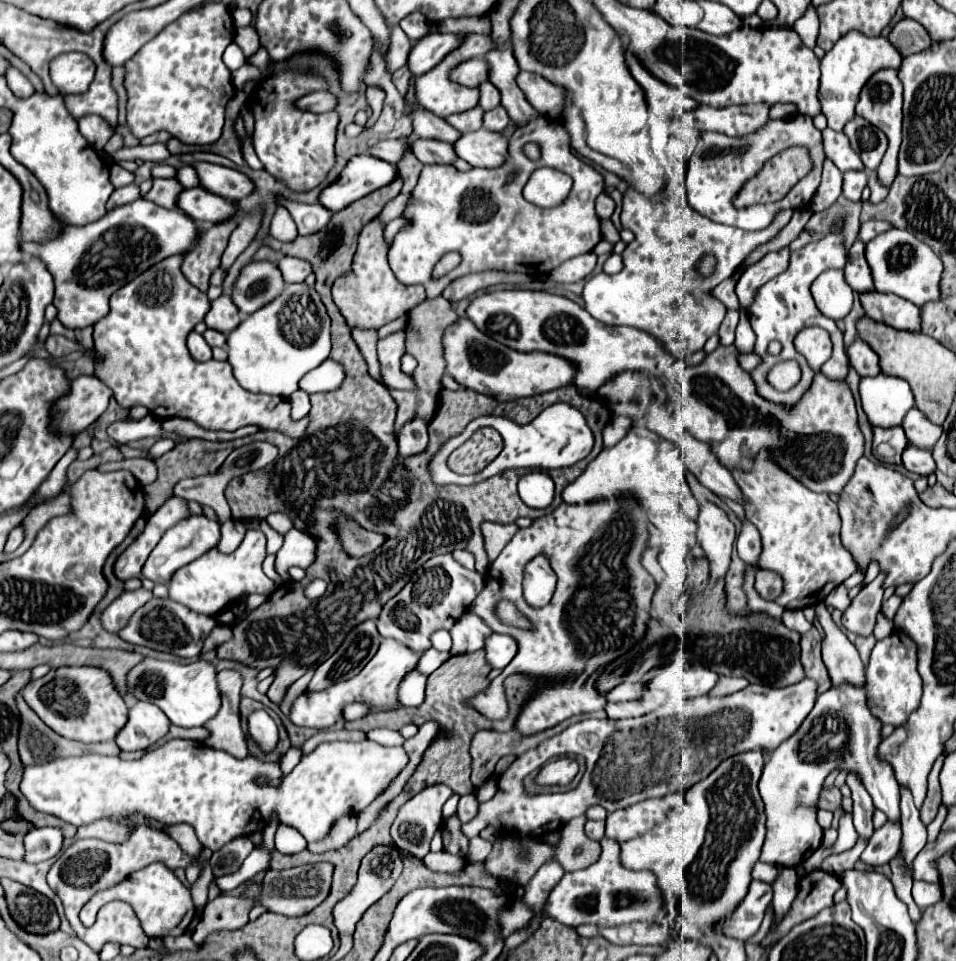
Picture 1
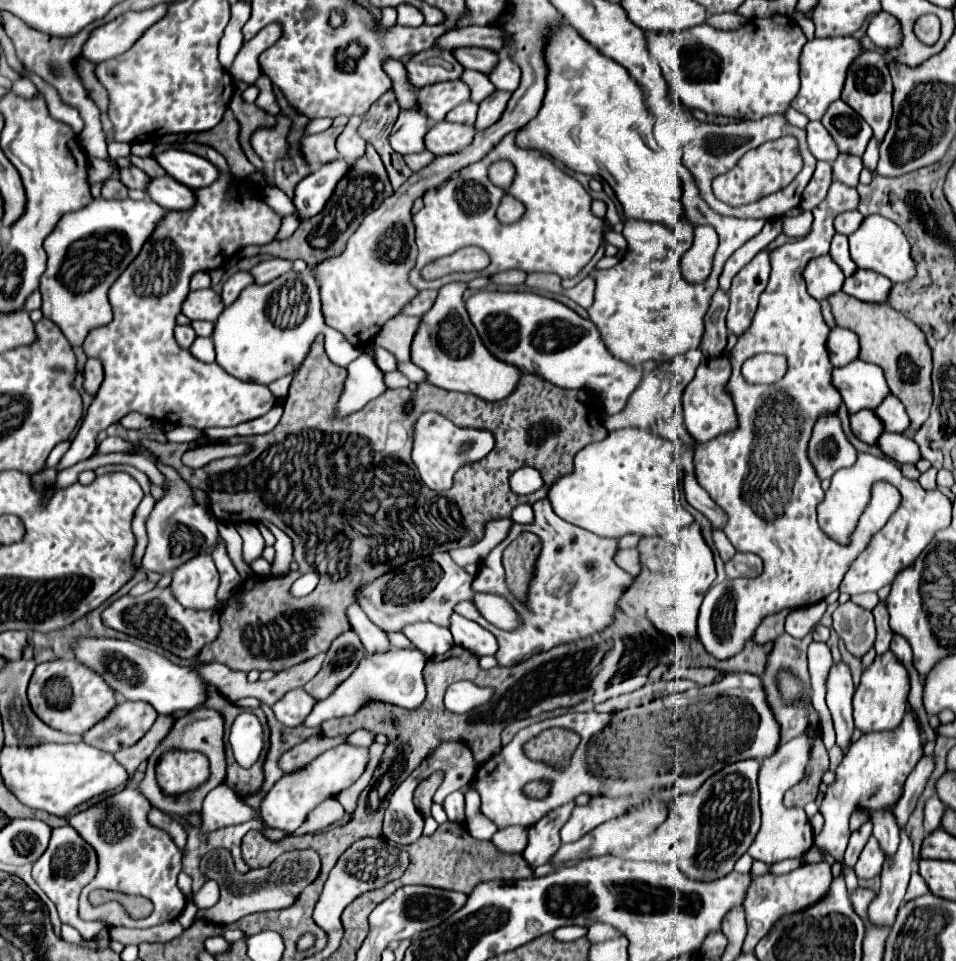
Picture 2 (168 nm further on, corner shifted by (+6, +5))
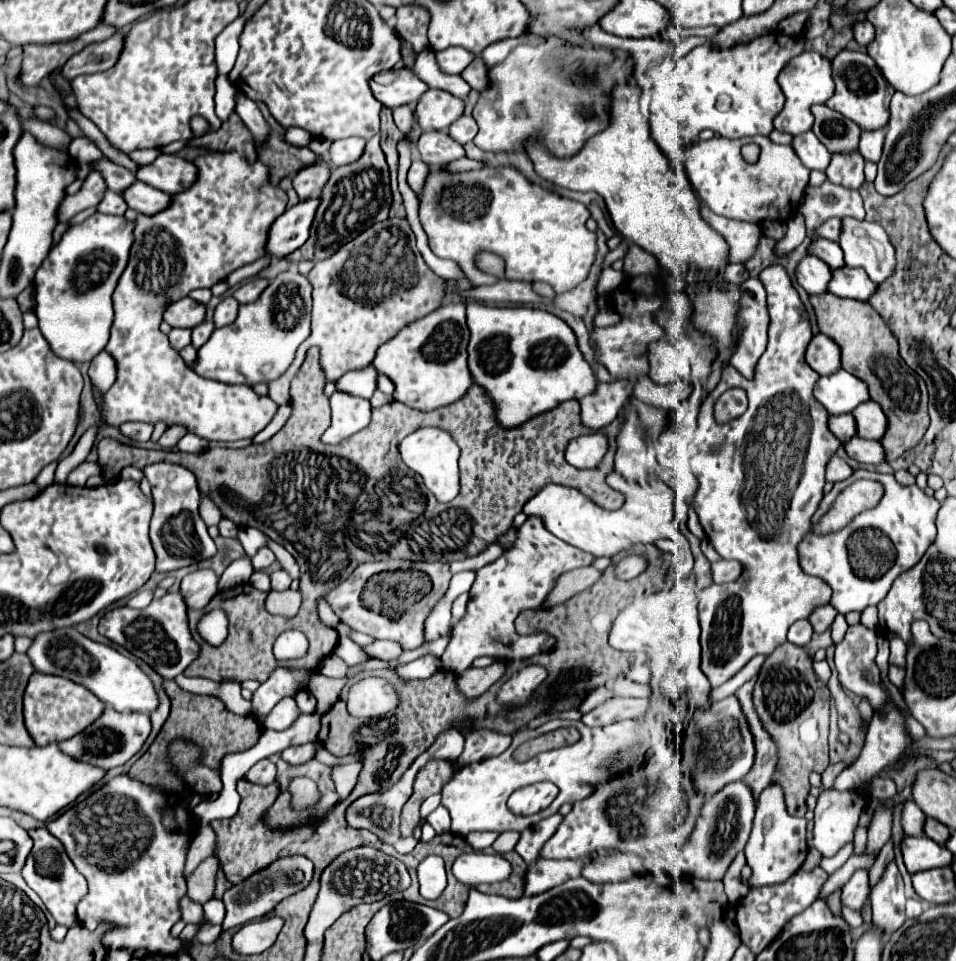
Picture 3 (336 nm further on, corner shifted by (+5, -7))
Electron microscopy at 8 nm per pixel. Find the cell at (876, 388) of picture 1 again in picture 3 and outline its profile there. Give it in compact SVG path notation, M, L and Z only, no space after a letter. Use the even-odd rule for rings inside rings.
M841 369L831 375L819 377L813 395L827 409L827 413L833 415L851 413L861 401L869 399L867 385Z

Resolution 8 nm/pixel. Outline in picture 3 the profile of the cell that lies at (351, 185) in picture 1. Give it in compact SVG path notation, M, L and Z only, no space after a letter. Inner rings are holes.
M317 197L301 201L277 217L267 233L265 245L265 251L271 255L271 259L283 259L307 241L309 227L313 223L313 211L317 211Z

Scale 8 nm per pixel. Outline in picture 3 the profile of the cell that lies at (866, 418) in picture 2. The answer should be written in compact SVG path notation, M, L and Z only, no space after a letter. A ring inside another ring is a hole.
M849 413L829 415L827 425L829 425L829 431L831 431L841 443L849 441L849 437L855 437L855 433L853 433L853 415L849 415Z

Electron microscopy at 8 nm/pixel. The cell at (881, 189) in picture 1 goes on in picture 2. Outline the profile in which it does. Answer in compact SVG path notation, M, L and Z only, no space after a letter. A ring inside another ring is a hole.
M872 137L872 141L868 143L868 149L866 153L862 155L862 161L864 161L864 167L872 171L872 175L876 175L876 165L878 165L878 145L876 145L876 139Z

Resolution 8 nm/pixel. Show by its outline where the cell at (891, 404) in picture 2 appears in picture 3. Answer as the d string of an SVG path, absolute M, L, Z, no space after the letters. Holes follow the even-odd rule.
M865 401L857 405L851 415L855 417L859 437L879 441L881 433L885 433L885 413L881 413L881 407L875 401Z

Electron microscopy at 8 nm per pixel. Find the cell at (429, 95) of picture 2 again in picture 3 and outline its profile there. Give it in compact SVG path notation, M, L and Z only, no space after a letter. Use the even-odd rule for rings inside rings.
M427 89L417 103L415 115L421 131L445 131L453 119L463 115L463 99L441 89Z

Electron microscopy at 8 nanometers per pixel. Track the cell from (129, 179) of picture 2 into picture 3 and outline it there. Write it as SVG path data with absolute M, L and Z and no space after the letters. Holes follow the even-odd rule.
M107 157L95 161L93 169L101 173L101 177L105 179L107 189L113 189L115 193L121 193L123 189L127 189L129 185L133 185L137 181L135 175L127 167L121 167L121 165L109 161Z

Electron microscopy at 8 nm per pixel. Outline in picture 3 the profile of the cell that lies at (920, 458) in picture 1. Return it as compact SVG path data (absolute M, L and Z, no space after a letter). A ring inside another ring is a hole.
M853 437L847 443L843 443L845 453L859 461L859 463L883 463L885 461L885 451L881 449L879 441L869 441L869 439L861 439L861 437Z

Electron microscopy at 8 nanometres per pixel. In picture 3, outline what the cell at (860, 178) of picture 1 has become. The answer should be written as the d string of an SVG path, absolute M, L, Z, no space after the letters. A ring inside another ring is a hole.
M859 151L833 153L831 163L825 169L825 175L835 185L843 185L843 187L849 187L849 189L859 189L865 181L863 167L865 167L865 159L861 157Z

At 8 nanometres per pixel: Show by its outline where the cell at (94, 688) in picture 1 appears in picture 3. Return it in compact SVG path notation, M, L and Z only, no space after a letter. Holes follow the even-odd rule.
M33 673L23 695L25 727L37 745L59 743L81 733L81 729L91 725L101 715L101 711L103 711L103 703L97 701L97 697L89 693L89 689L57 675Z

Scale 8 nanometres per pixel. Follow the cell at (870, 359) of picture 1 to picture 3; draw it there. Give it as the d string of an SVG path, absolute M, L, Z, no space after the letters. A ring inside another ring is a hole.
M817 333L805 349L805 363L819 375L835 373L837 369L841 369L839 349L823 333Z

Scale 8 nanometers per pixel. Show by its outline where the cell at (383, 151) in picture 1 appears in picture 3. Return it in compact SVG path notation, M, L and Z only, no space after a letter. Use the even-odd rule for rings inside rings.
M361 137L333 141L329 147L329 161L333 165L345 165L349 161L357 161L357 157L361 157L363 153L363 147L365 147L365 139Z

